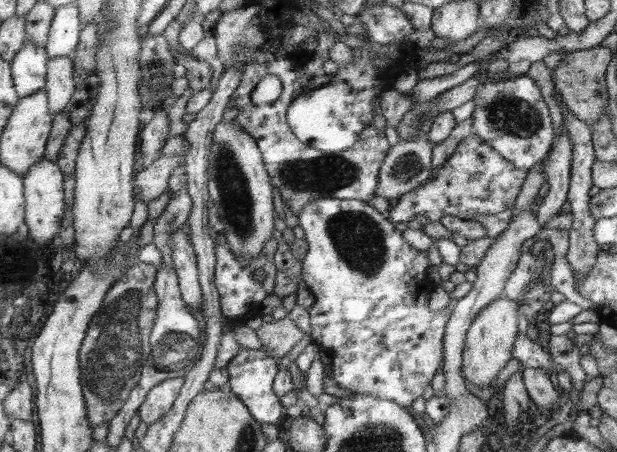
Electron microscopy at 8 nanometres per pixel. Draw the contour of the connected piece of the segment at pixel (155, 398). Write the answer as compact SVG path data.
M185 376L169 378L152 387L138 411L140 421L149 426L167 415L179 399L181 388L184 387Z

